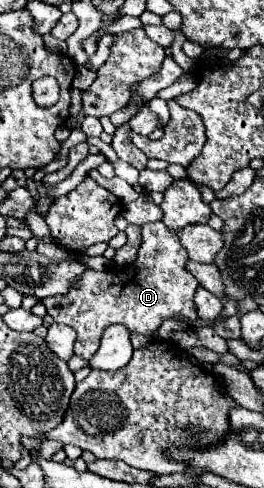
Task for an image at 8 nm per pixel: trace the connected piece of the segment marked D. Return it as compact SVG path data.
M153 222L141 228L141 246L133 264L101 272L85 270L67 294L43 298L41 302L55 322L63 322L77 332L75 354L89 360L109 324L125 324L131 334L151 336L165 320L177 318L189 328L189 322L199 318L193 302L199 282L185 270L185 260L187 252L179 246L177 234L167 230L163 222Z

